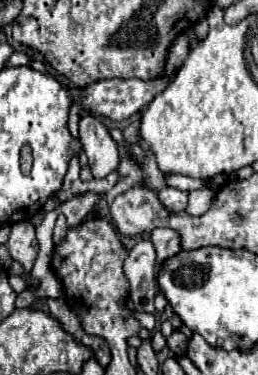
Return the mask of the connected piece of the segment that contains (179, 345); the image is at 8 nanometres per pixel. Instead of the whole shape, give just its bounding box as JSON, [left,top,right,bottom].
[167,329,189,357]

